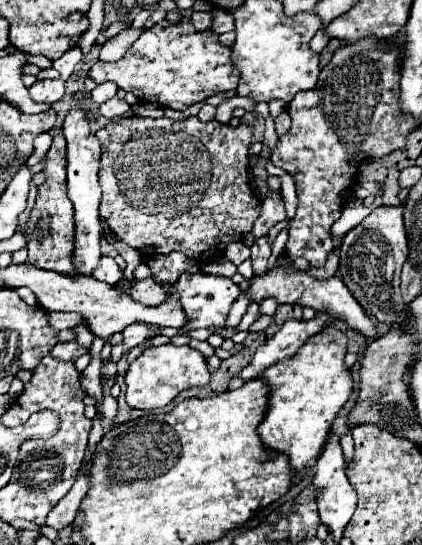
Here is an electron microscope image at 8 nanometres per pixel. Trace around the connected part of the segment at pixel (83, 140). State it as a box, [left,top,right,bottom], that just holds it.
[63,109,101,275]

